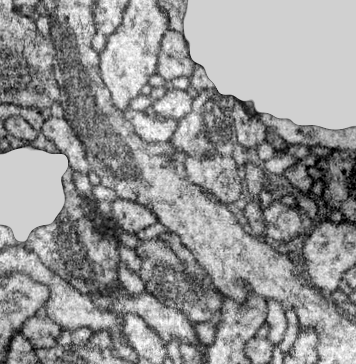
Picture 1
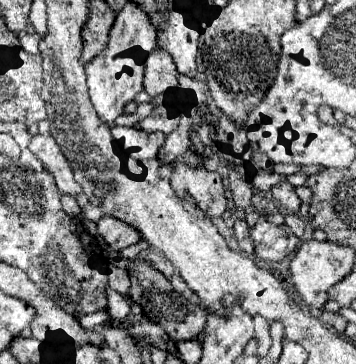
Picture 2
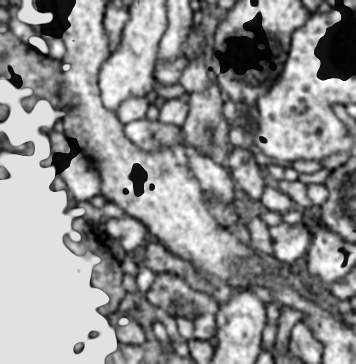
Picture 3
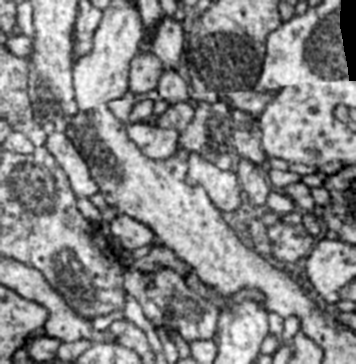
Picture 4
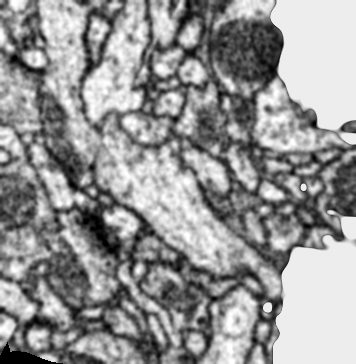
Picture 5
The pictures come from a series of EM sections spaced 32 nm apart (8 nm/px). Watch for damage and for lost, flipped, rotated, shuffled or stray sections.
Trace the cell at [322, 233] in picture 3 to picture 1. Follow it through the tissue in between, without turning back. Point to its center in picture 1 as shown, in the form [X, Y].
[333, 249]

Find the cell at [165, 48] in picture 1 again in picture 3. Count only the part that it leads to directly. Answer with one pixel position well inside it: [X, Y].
[170, 74]

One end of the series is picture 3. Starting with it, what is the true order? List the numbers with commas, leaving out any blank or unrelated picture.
3, 5, 4, 2, 1

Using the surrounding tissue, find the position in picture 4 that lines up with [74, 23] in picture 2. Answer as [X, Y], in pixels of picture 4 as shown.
[59, 24]

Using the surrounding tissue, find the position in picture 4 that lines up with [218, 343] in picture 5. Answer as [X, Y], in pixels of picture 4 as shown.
[226, 353]

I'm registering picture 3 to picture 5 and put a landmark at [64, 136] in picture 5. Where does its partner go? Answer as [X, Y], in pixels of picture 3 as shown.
[82, 124]

